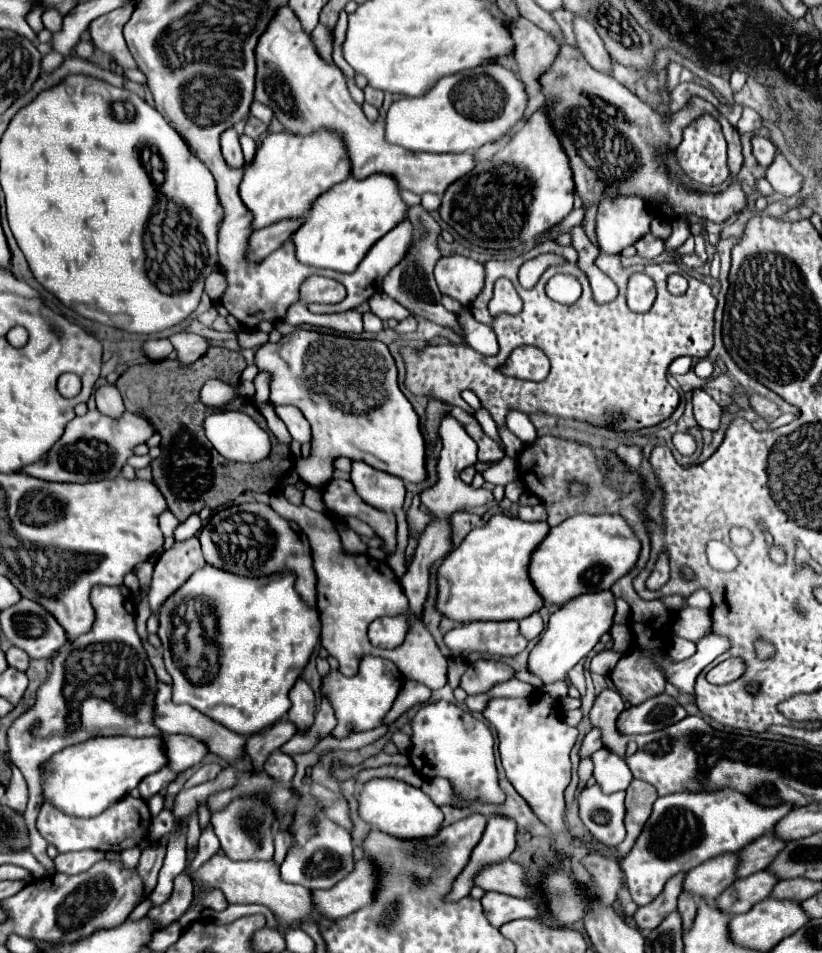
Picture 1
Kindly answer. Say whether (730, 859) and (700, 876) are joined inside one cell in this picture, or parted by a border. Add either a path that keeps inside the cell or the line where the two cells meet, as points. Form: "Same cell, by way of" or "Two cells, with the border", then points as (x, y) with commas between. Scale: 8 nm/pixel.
Same cell, by way of (717, 871)

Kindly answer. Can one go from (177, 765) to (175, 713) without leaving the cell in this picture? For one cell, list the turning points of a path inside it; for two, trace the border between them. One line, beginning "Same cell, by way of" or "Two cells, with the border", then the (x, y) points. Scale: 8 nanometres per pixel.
Two cells, with the border (165, 735), (183, 734), (193, 736), (198, 740), (204, 741), (208, 745), (210, 756)

